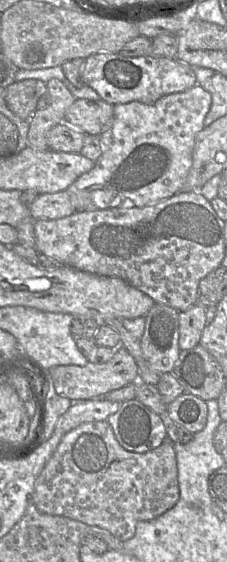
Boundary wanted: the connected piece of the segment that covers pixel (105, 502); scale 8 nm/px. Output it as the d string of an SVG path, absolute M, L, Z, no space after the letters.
M107 421L83 423L65 434L56 451L36 479L31 502L45 514L63 516L109 531L122 542L135 535L140 521L153 520L179 500L176 451L168 438L157 448L135 453L124 449Z

